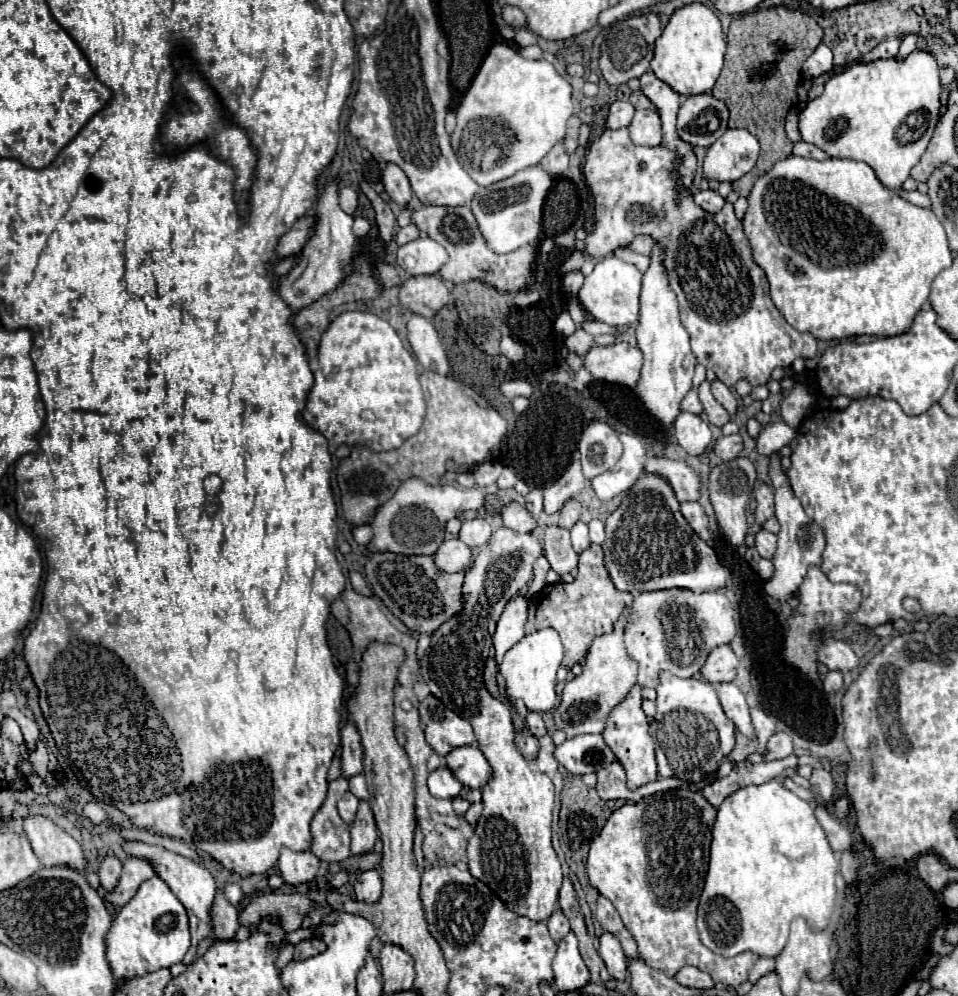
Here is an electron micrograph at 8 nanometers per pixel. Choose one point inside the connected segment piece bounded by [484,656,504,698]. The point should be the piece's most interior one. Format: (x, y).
(491, 670)

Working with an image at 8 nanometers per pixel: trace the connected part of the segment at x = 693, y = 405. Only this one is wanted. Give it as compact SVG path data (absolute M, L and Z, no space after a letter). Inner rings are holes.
M690 390L690 392L684 396L684 400L682 400L680 408L682 408L684 412L702 414L702 404L700 404L700 400L698 400L698 396L696 396L696 392L694 392L694 390Z

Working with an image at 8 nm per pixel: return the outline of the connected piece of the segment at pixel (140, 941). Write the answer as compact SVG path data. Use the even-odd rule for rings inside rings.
M154 876L146 880L136 896L120 908L114 918L114 924L106 936L108 962L116 980L130 980L134 976L146 976L160 968L170 968L172 964L182 962L184 954L190 948L190 930L188 916L180 900L172 894L168 884Z

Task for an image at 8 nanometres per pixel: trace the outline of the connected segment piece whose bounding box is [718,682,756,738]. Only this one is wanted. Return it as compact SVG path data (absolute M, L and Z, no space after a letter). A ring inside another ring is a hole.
M722 682L722 684L718 684L718 698L720 698L720 704L722 704L726 716L736 724L736 728L744 736L754 738L756 734L750 724L750 712L748 712L744 694L732 682Z

